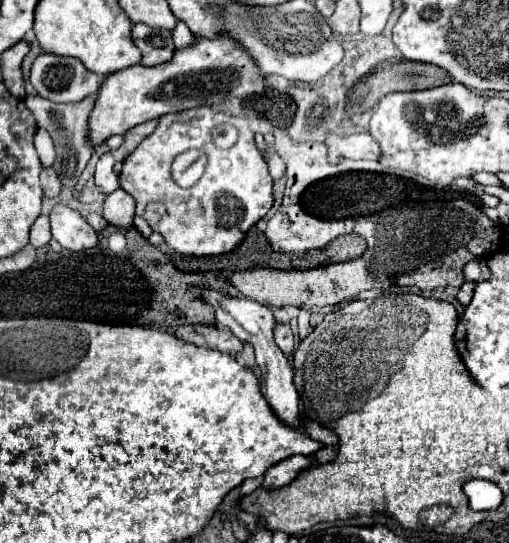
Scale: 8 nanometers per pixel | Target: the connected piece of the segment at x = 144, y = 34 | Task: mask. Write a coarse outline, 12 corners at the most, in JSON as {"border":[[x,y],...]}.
{"border":[[136,23],[134,43],[144,65],[174,57],[172,31]]}

